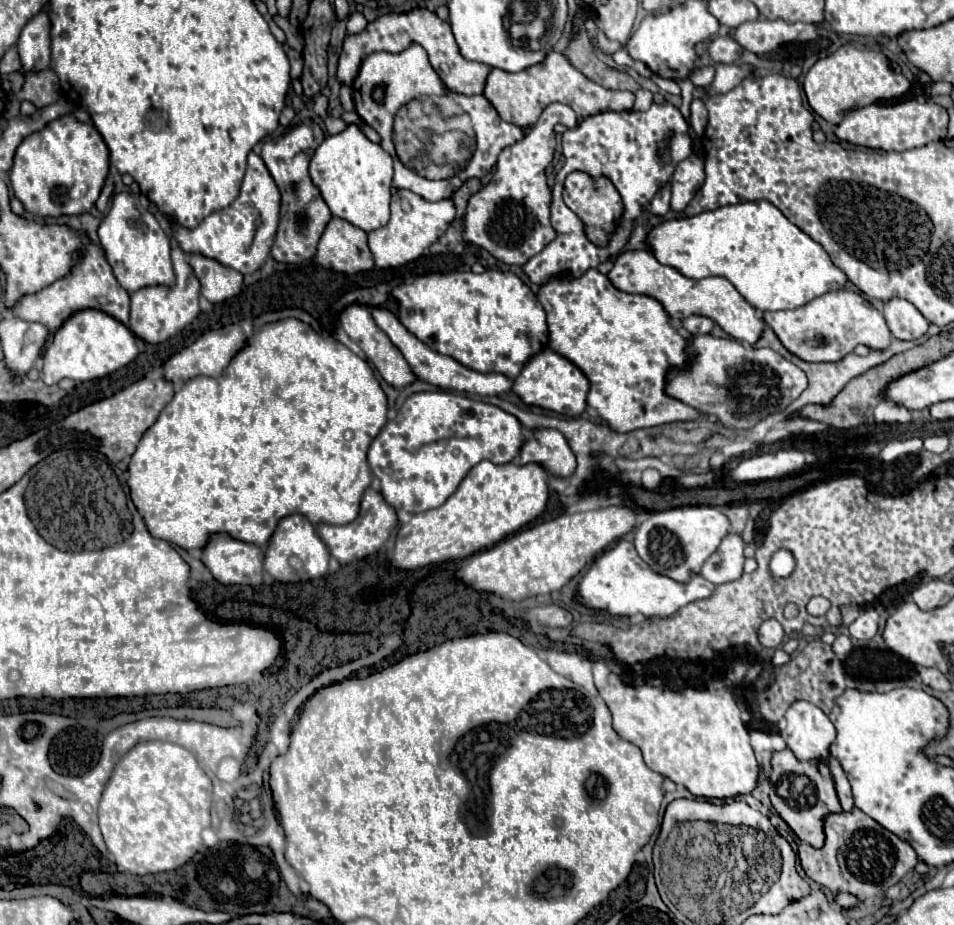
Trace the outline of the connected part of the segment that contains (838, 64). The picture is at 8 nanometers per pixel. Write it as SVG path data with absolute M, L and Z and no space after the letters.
M853 43L844 44L835 52L818 60L808 70L802 86L812 110L830 124L838 124L848 110L864 108L878 100L900 98L910 88L908 80L902 74L890 70L888 58L882 52L856 46Z

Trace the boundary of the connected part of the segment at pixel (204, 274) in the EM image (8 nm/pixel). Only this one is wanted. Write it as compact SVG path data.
M190 254L190 266L202 284L202 296L206 296L210 302L224 302L236 296L242 288L242 274L212 258Z

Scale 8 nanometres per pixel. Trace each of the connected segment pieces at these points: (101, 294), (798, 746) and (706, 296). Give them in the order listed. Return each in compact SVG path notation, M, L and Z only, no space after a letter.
M86 244L84 256L72 266L72 272L68 272L68 276L56 280L56 284L50 284L48 288L42 288L32 296L20 296L20 300L16 300L10 312L22 320L40 322L48 330L58 330L76 310L84 310L84 308L102 310L128 326L130 294L116 282L112 268L106 262L104 250L94 244Z
M798 700L786 712L786 728L782 738L798 760L828 760L830 744L836 728L830 718L812 702Z
M648 250L622 252L614 260L614 268L608 272L608 278L622 292L656 298L664 306L670 318L684 320L694 314L706 316L712 318L716 324L720 324L726 334L730 334L736 340L744 340L748 344L754 344L760 338L762 328L766 326L764 320L756 316L756 310L738 294L738 290L726 278L716 278L716 276L702 280L686 278L676 268L656 262L656 258Z

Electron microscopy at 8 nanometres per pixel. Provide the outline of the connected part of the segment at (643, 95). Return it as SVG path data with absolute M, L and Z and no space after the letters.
M638 88L636 92L636 102L634 102L634 110L648 110L652 104L652 92Z

